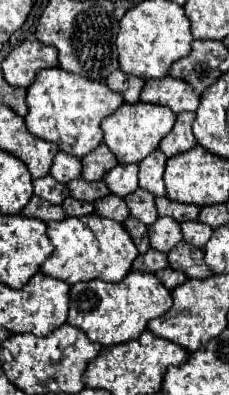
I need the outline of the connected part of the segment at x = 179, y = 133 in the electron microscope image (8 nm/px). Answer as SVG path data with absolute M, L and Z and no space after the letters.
M183 112L177 116L177 122L173 130L161 140L161 152L167 154L169 158L175 154L189 152L193 146L197 146L197 140L191 132L191 124L195 120L195 112Z

